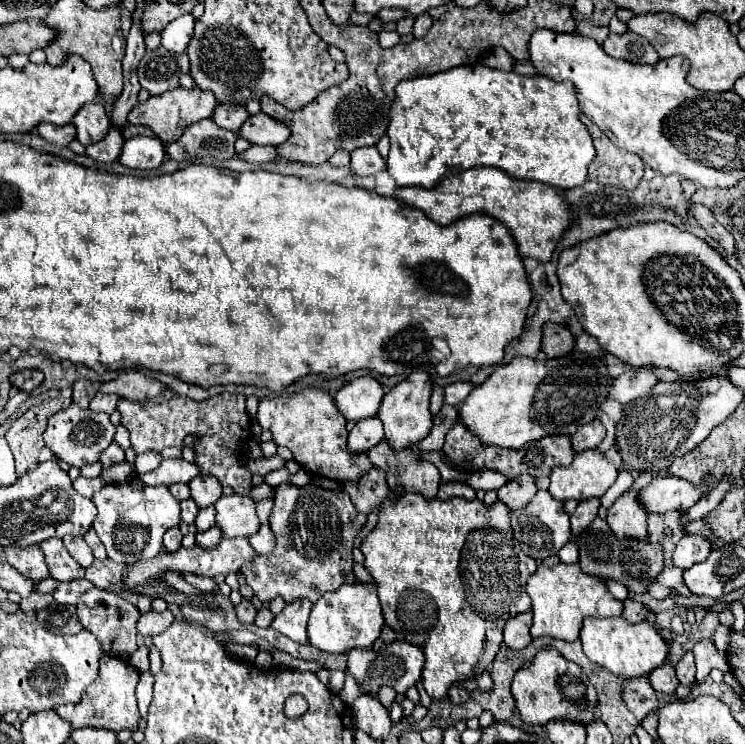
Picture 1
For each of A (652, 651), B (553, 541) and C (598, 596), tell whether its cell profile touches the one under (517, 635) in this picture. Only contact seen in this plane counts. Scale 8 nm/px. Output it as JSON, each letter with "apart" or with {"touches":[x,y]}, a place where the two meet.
{"A":"apart","B":"apart","C":{"touches":[531,625]}}

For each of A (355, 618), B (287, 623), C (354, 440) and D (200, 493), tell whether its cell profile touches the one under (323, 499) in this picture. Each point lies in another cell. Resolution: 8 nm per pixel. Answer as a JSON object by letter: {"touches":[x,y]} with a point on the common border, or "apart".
{"A":{"touches":[335,590]},"B":{"touches":[301,597]},"C":"apart","D":"apart"}

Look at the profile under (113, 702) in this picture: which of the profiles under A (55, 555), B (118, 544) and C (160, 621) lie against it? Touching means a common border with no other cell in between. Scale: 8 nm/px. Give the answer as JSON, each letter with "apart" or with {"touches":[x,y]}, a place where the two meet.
{"A":"apart","B":"apart","C":"apart"}

